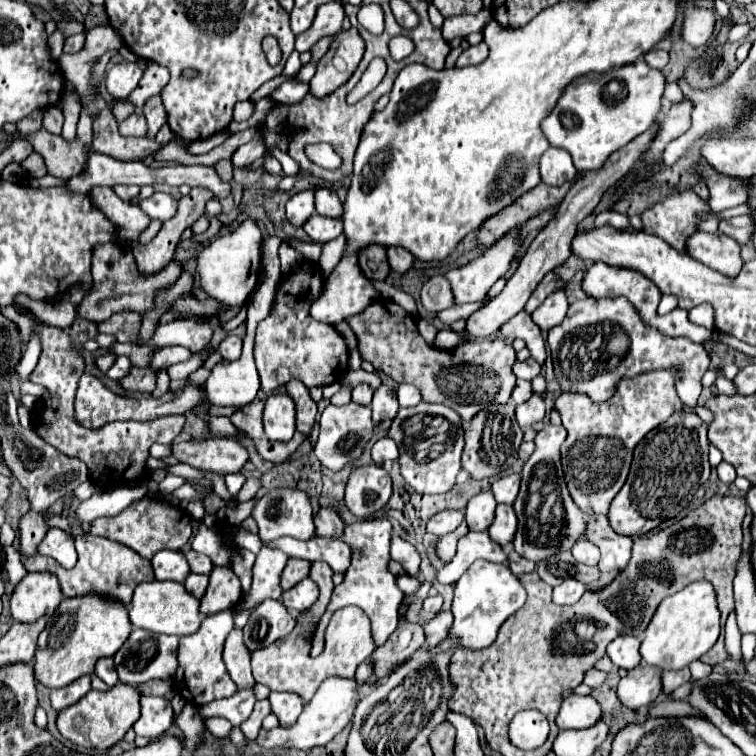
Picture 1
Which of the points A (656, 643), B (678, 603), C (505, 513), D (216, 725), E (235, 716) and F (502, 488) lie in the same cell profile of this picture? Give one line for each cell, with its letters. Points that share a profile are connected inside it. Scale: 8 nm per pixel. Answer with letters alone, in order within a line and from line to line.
A B
C
D
E
F

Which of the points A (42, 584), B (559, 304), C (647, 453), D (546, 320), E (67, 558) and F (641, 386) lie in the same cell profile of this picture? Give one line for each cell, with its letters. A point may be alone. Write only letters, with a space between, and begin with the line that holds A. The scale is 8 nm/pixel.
A
B D
C
E
F

